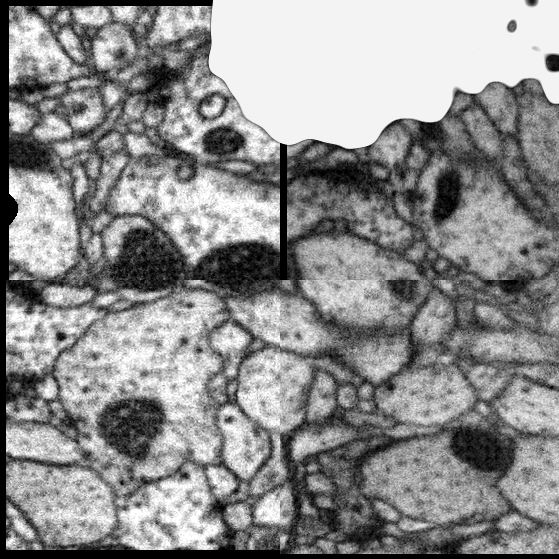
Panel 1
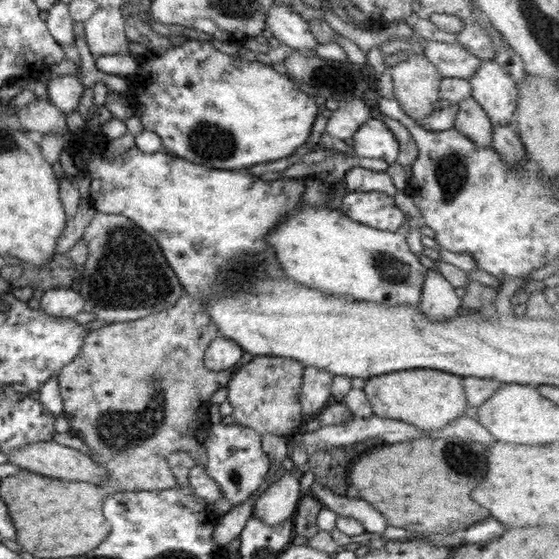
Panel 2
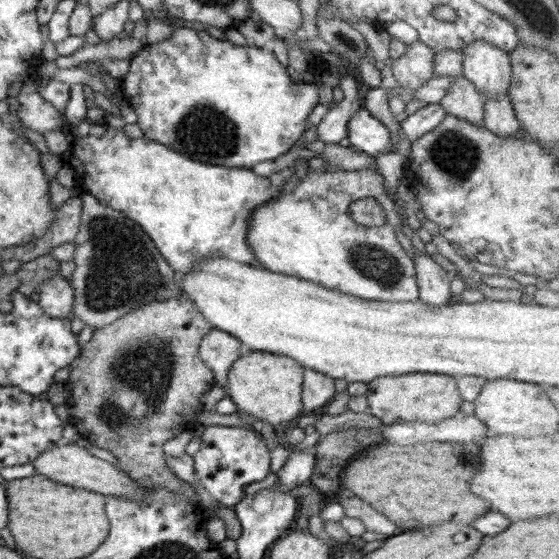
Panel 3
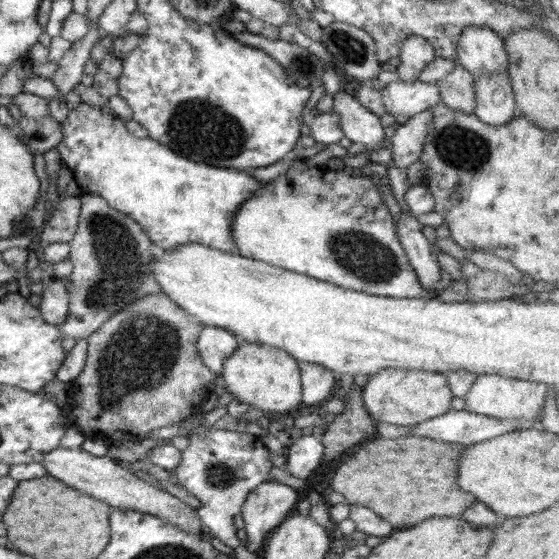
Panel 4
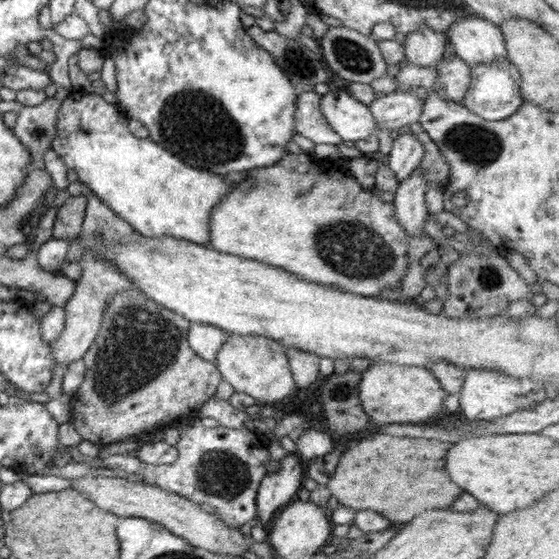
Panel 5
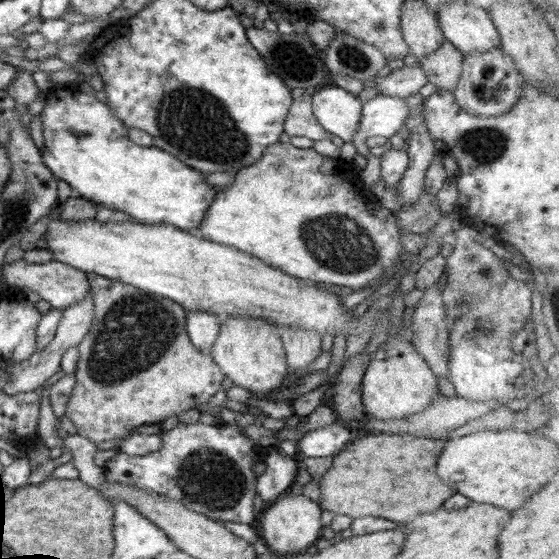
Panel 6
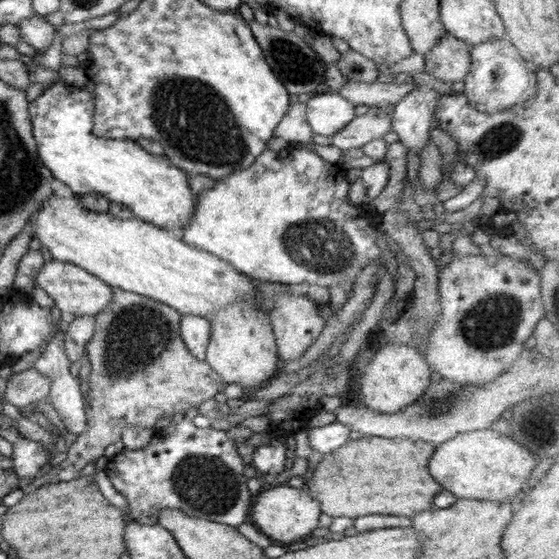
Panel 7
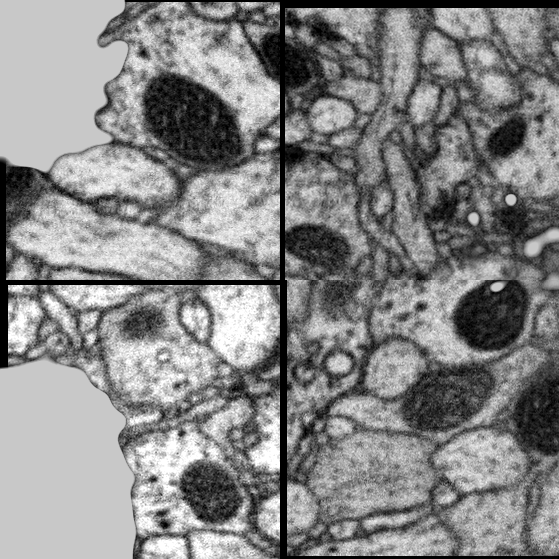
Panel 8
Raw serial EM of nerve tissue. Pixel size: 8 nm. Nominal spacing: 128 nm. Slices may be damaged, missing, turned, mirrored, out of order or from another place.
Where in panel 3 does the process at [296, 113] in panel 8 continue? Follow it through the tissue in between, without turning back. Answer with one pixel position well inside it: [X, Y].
[334, 126]

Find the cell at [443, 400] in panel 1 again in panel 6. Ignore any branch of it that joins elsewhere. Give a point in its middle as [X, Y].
[399, 383]

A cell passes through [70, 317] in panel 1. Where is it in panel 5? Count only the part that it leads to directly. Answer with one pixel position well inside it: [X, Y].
[0, 337]

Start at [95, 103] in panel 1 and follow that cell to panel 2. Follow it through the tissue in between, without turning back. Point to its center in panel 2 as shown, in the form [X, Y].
[64, 93]

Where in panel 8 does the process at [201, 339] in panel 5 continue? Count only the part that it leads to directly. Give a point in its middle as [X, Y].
[195, 316]

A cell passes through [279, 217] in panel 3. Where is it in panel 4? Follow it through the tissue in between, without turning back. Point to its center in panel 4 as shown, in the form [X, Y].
[322, 222]

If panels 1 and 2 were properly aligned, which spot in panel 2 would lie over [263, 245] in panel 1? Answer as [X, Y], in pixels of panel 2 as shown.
[260, 241]

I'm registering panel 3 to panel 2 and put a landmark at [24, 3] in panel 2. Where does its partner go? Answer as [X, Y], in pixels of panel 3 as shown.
[27, 10]

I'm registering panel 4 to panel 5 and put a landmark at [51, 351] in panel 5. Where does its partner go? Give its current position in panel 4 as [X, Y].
[50, 339]

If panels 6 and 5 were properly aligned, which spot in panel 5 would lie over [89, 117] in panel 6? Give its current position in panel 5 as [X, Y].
[92, 114]

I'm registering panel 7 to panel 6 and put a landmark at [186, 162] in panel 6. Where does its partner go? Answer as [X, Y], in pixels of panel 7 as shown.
[190, 166]

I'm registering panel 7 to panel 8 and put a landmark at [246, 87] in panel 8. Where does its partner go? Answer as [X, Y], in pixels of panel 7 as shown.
[247, 85]

